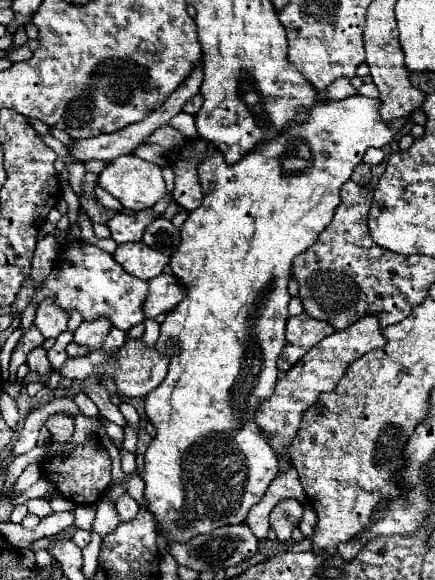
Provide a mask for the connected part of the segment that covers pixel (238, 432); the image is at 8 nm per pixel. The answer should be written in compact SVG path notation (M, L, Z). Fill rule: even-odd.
M355 94L351 98L345 100L329 100L329 102L321 102L315 104L311 108L309 120L301 126L293 124L291 128L287 128L287 132L283 132L279 138L275 138L269 144L259 146L257 150L249 152L247 156L243 156L237 164L229 166L223 158L223 154L215 148L207 150L207 158L199 164L199 178L201 178L201 186L203 186L203 204L193 210L187 218L187 222L181 226L181 240L179 246L169 262L169 270L175 278L179 278L179 284L183 284L185 288L185 298L171 310L167 312L165 322L161 324L161 336L157 340L157 350L165 356L169 356L169 370L165 380L147 394L145 398L145 412L151 420L151 424L155 426L157 434L153 438L153 442L149 444L147 452L145 452L145 464L143 464L143 482L145 482L145 508L155 516L157 522L157 530L163 532L167 544L165 550L169 550L169 546L173 542L187 542L191 538L195 538L197 534L209 534L219 526L225 524L239 524L247 518L249 510L263 498L267 486L271 484L271 480L277 476L279 468L277 468L277 456L271 448L271 444L267 442L267 438L261 436L259 426L255 424L255 412L259 408L259 404L265 400L265 396L271 396L275 390L275 382L277 382L277 366L275 360L283 350L285 344L285 324L287 324L287 304L291 300L289 292L287 292L287 282L291 278L291 262L297 254L305 252L321 234L321 230L325 230L325 226L329 226L329 222L333 220L335 208L339 206L339 190L341 186L351 178L351 172L357 164L361 164L363 154L367 148L383 148L385 144L389 144L401 130L403 126L409 122L407 118L399 118L393 120L393 126L385 126L385 122L381 120L379 114L379 106L381 100L379 98L367 98L361 94ZM173 344L179 346L179 352L173 352Z

